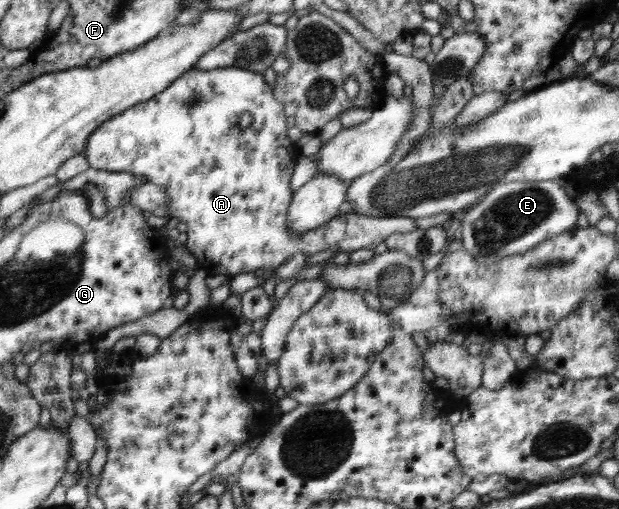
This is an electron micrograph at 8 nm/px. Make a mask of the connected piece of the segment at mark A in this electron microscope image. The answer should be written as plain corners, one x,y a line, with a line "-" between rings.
249,68
190,69
154,98
110,118
95,130
86,142
84,155
90,168
145,175
148,181
163,185
169,199
166,211
186,223
183,243
196,259
196,268
204,269
208,276
271,273
297,253
313,255
330,247
336,247
336,254
374,249
393,233
417,229
412,218
338,213
316,231
289,231
288,211
294,195
289,183
302,154
286,135
284,105
274,99
275,95
261,72

